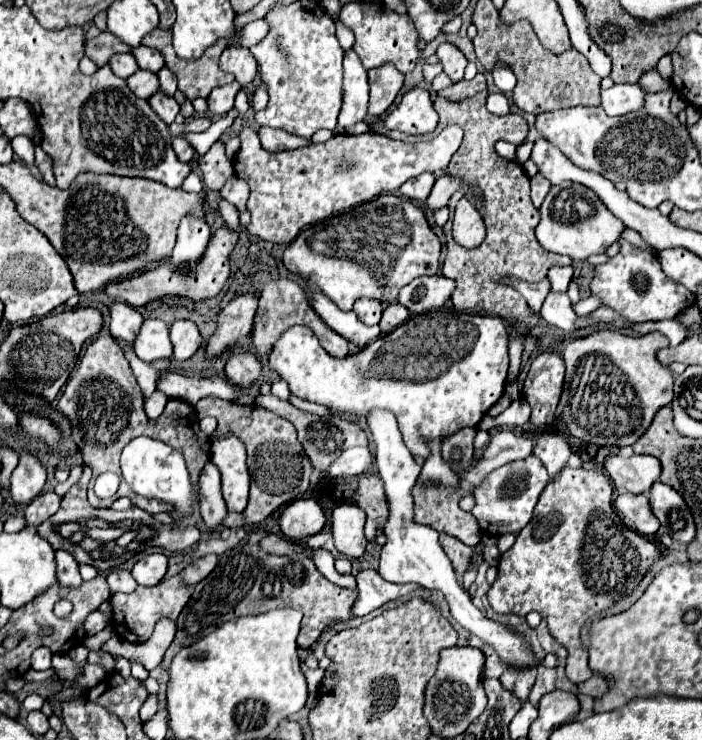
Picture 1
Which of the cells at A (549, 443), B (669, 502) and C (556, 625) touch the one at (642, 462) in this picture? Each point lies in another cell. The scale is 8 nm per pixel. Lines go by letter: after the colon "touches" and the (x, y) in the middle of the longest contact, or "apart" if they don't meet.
A: apart
B: touches (652, 486)
C: touches (609, 479)

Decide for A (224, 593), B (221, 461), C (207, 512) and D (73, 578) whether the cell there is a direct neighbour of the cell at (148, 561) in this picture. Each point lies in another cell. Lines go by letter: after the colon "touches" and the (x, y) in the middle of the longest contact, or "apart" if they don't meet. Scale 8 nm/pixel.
A: apart
B: apart
C: apart
D: apart

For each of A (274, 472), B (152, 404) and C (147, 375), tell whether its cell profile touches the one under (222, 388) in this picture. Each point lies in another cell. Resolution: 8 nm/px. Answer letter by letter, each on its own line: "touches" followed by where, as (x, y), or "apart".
A: touches (215, 397)
B: touches (163, 392)
C: touches (157, 376)

